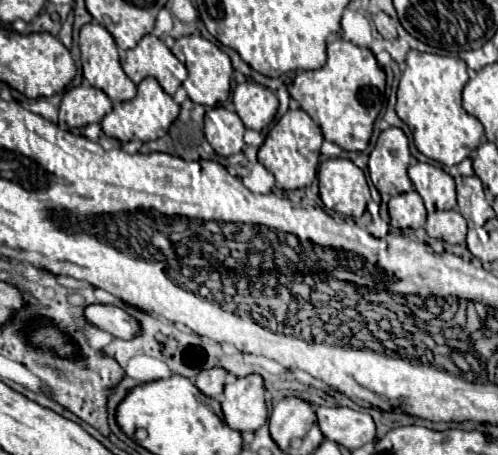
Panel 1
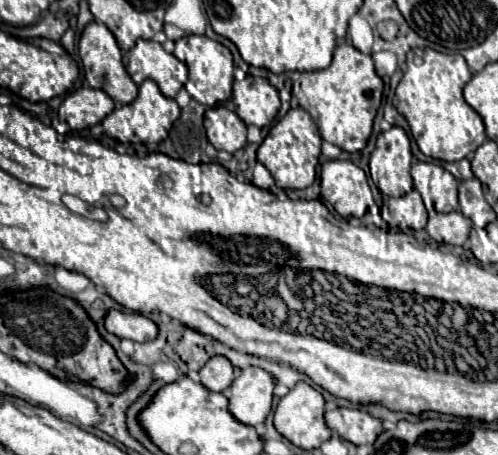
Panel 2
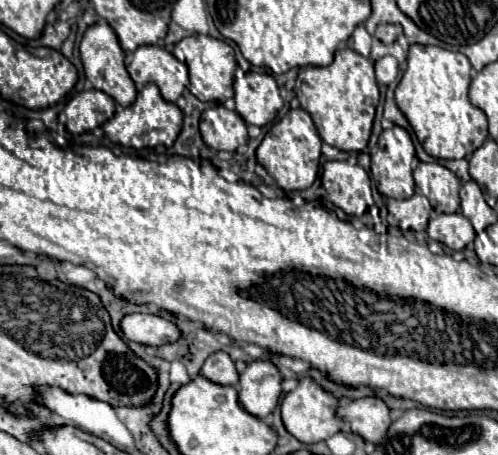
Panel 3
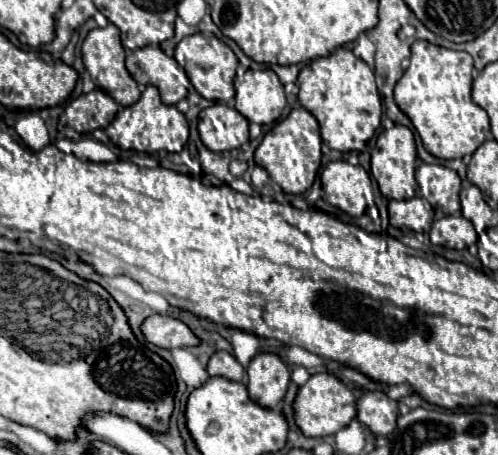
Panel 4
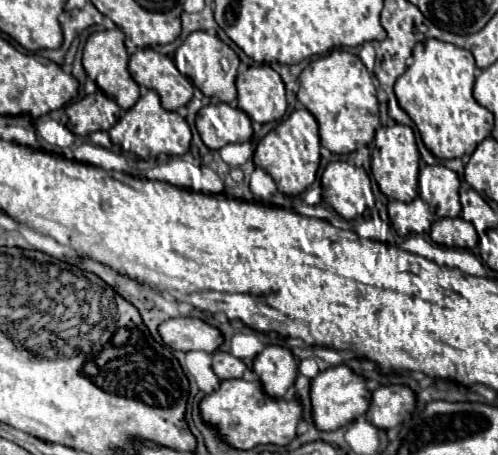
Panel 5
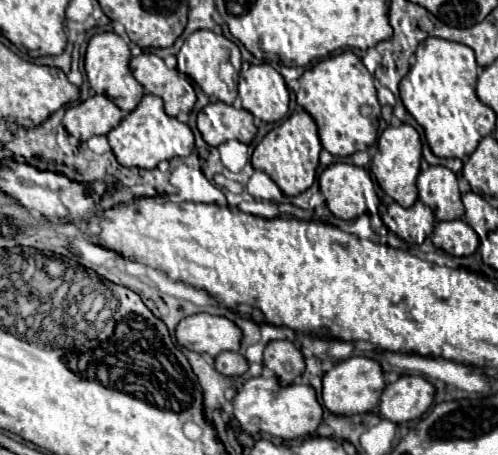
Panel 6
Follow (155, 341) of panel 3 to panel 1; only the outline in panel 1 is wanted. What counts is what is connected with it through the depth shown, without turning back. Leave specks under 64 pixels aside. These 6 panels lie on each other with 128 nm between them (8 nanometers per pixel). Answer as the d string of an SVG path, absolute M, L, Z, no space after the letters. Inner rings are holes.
M92 304L86 308L86 318L100 330L110 332L116 338L132 340L140 334L140 324L134 316L124 312L118 306L108 304Z

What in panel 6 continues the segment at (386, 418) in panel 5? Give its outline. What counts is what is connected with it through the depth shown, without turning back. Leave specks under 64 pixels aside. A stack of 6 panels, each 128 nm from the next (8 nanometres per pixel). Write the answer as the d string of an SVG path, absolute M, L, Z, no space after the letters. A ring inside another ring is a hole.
M412 374L386 386L378 414L396 424L420 418L434 402L436 388L424 376Z

